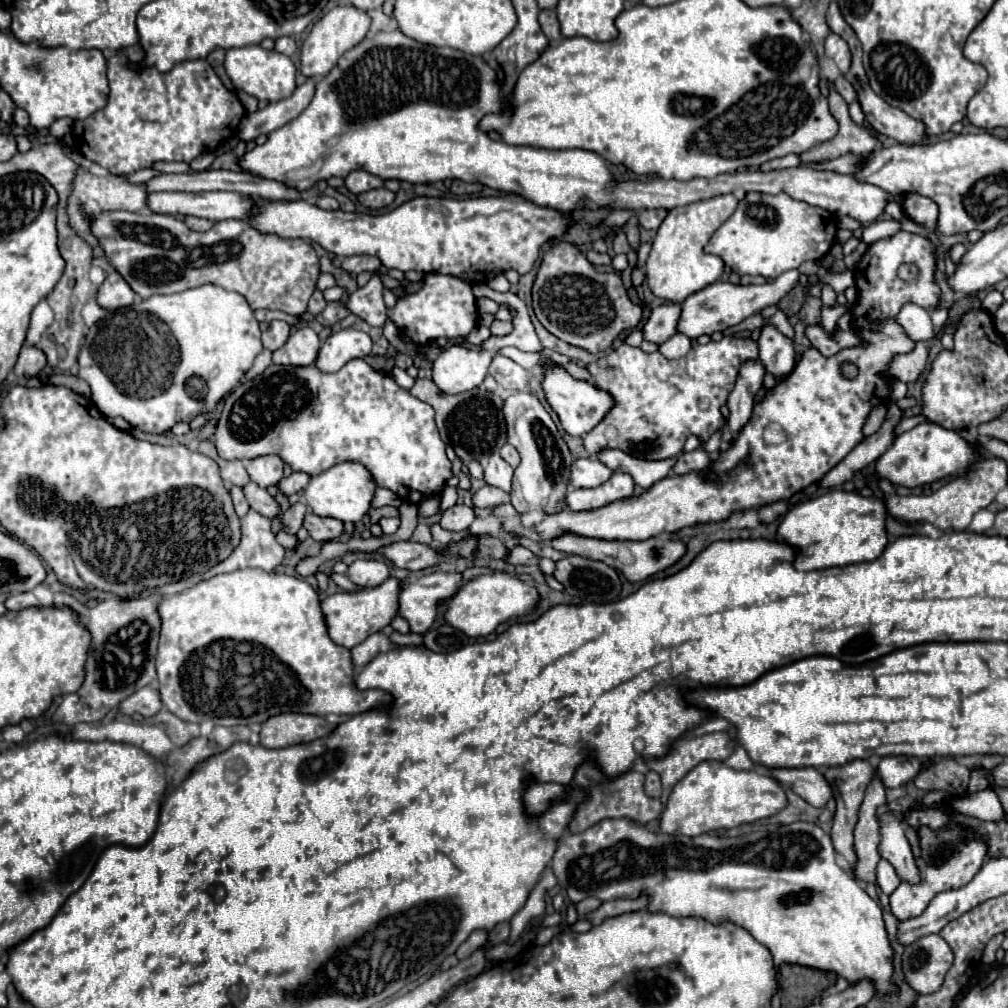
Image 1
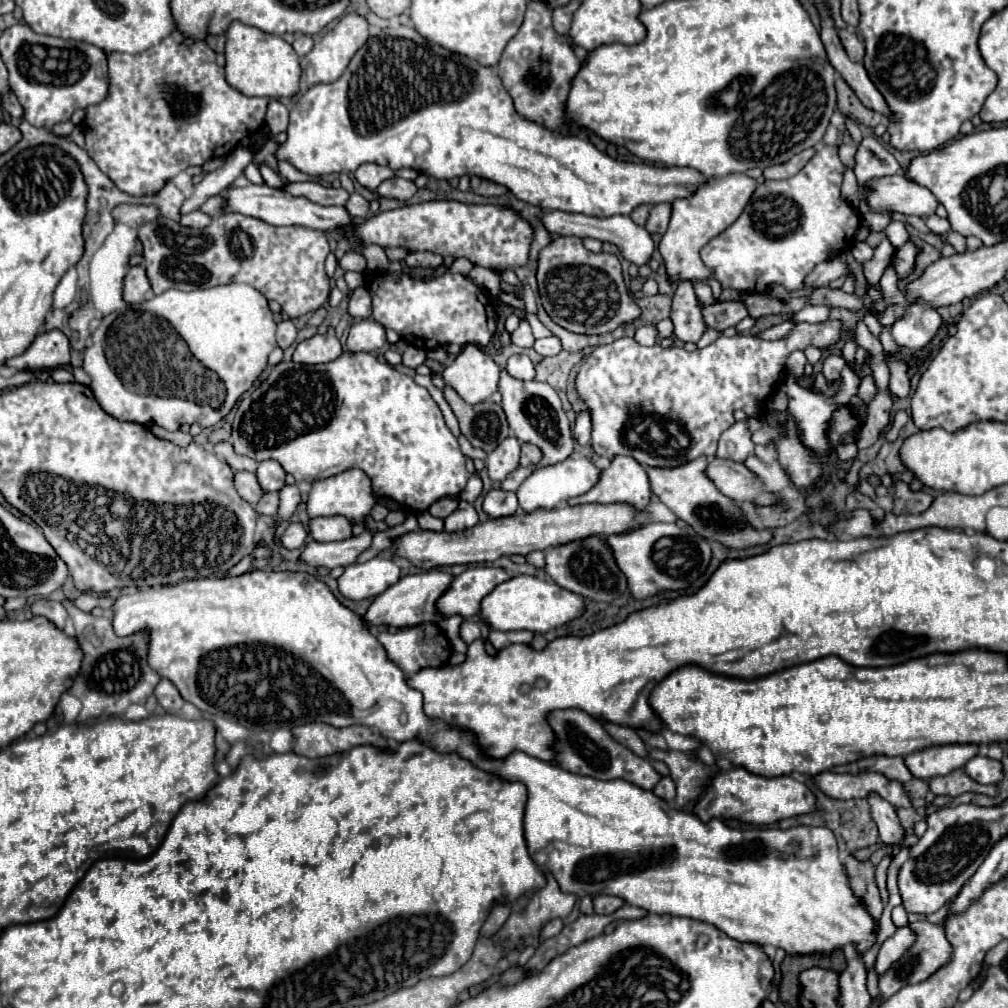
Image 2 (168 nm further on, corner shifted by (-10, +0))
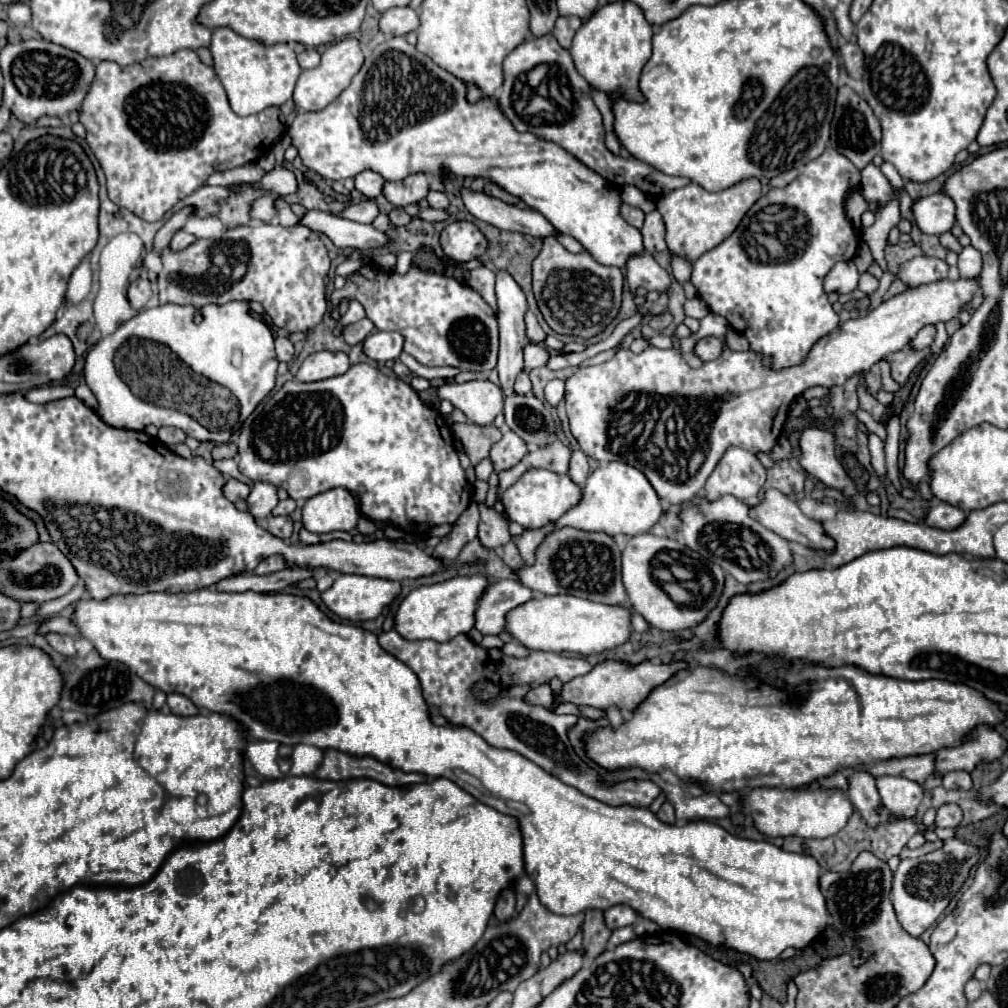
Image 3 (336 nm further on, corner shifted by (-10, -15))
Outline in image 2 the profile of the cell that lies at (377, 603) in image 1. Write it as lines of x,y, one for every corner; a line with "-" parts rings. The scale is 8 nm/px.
429,570
423,574
409,574
403,576
397,584
393,584
391,588
387,588
383,594
379,594
373,604
367,610
365,622
369,626
379,626
379,624
389,624
389,626
417,626
417,624
425,624
425,622
435,622
445,636
453,642
453,650
465,654
467,652
467,644
461,640
459,636
459,626
463,622
463,618
459,614
455,616
441,616
437,610
437,600
447,592
449,584
453,582
453,574
447,574
443,570

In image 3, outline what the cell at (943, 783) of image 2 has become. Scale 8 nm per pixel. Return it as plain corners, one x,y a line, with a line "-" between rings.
945,803
939,807
937,811
937,819
935,819
935,825
937,827
957,827
959,821
961,821
963,813
961,813
961,807
955,805
955,803

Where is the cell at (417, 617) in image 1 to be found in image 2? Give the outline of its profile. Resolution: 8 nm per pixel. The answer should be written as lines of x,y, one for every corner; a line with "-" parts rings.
471,568
451,582
451,588
439,598
437,608
443,616
461,614
463,618
473,618
481,612
481,600
507,580
511,580
511,574
503,568

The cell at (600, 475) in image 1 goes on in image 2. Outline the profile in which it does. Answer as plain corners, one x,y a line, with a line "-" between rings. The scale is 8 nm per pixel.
567,458
563,462
551,464
551,466
539,466
537,470
533,470
523,484
517,488
517,498
519,498
519,506
525,514
535,512
539,508
557,508
561,502
567,502
573,496
581,496
583,492
591,490
595,486
595,480
599,480
599,468
587,460
587,458

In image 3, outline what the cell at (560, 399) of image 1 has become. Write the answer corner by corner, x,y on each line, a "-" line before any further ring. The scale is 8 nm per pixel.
577,447
571,453
571,465
569,465
569,477
577,483
583,485
587,481
589,475
589,463
587,463
587,455

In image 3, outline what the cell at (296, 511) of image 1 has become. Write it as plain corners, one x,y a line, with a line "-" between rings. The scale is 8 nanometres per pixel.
271,555
267,559
263,559
257,567
255,567
255,575
269,575
269,573
275,573
275,571
281,571
281,569
287,569
287,561
283,559
283,555

